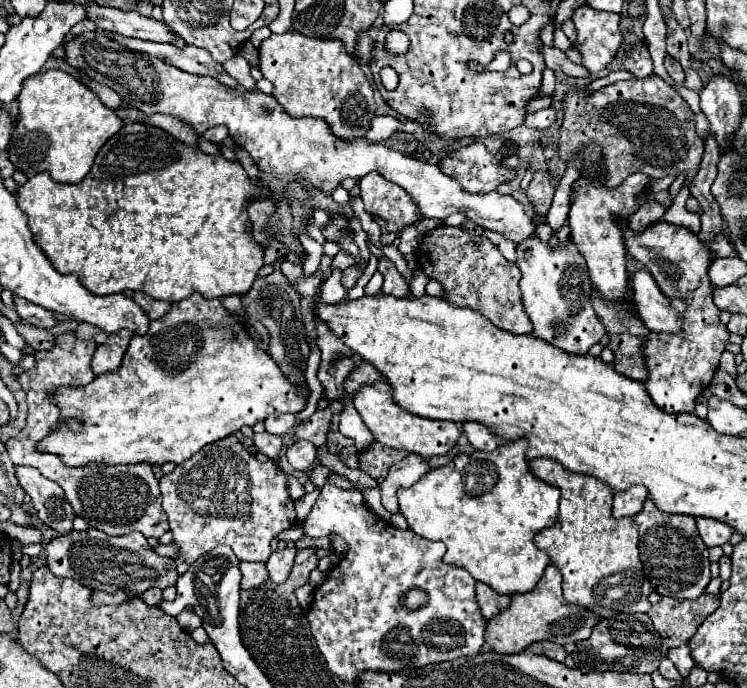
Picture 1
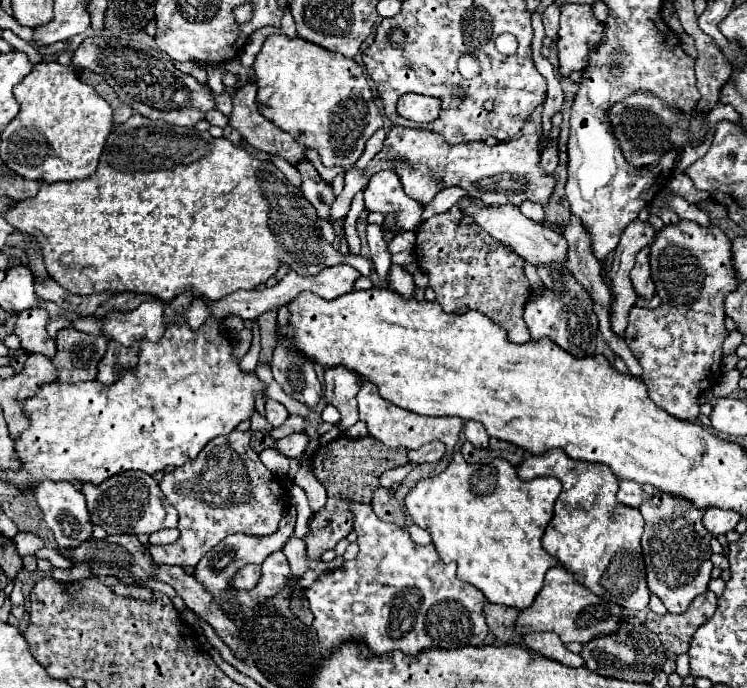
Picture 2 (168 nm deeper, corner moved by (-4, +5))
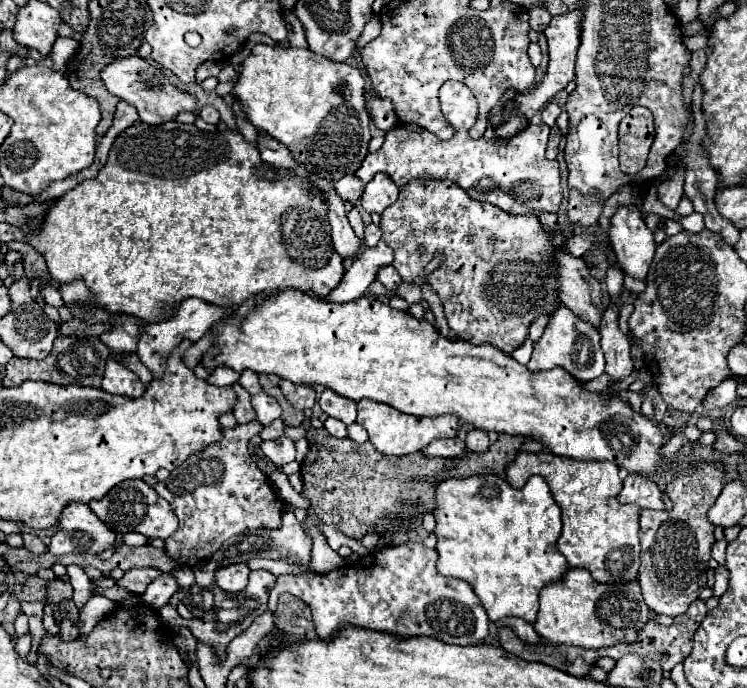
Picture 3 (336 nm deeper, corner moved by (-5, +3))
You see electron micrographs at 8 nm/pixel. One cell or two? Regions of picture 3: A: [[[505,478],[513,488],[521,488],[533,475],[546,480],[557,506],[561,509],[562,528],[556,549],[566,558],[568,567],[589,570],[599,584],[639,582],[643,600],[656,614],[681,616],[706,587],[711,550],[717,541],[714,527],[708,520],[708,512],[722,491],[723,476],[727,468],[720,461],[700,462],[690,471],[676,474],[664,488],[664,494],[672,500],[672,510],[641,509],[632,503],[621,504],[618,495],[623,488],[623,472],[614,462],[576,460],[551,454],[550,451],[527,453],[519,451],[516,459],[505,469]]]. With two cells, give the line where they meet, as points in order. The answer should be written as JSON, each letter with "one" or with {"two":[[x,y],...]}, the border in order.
{"A":{"two":[[641,509],[638,517],[640,563],[637,571],[637,581]]}}

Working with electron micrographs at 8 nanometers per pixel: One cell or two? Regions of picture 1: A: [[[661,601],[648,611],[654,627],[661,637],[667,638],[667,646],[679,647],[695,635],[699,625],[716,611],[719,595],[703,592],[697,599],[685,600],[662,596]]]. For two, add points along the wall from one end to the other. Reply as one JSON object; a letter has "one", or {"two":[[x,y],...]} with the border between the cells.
{"A":"one"}

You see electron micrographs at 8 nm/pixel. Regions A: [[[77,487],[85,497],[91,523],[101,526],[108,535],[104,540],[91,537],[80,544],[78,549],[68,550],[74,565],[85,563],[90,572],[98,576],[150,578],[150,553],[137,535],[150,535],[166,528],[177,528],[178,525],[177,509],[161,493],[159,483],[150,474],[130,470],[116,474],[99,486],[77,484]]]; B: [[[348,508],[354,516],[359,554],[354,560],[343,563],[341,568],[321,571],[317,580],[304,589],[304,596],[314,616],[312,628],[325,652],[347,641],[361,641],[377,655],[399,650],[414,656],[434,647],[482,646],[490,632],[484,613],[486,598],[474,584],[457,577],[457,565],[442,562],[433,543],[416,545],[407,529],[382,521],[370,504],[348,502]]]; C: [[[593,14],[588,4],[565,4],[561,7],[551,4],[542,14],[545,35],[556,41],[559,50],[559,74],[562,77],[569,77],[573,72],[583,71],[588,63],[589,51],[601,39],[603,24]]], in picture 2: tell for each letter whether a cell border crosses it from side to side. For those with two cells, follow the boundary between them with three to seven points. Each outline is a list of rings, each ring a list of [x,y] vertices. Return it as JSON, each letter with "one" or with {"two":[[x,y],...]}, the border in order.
{"A":{"two":[[108,535],[121,533],[136,535]]},"B":"one","C":{"two":[[560,7],[557,23],[555,39]]}}

